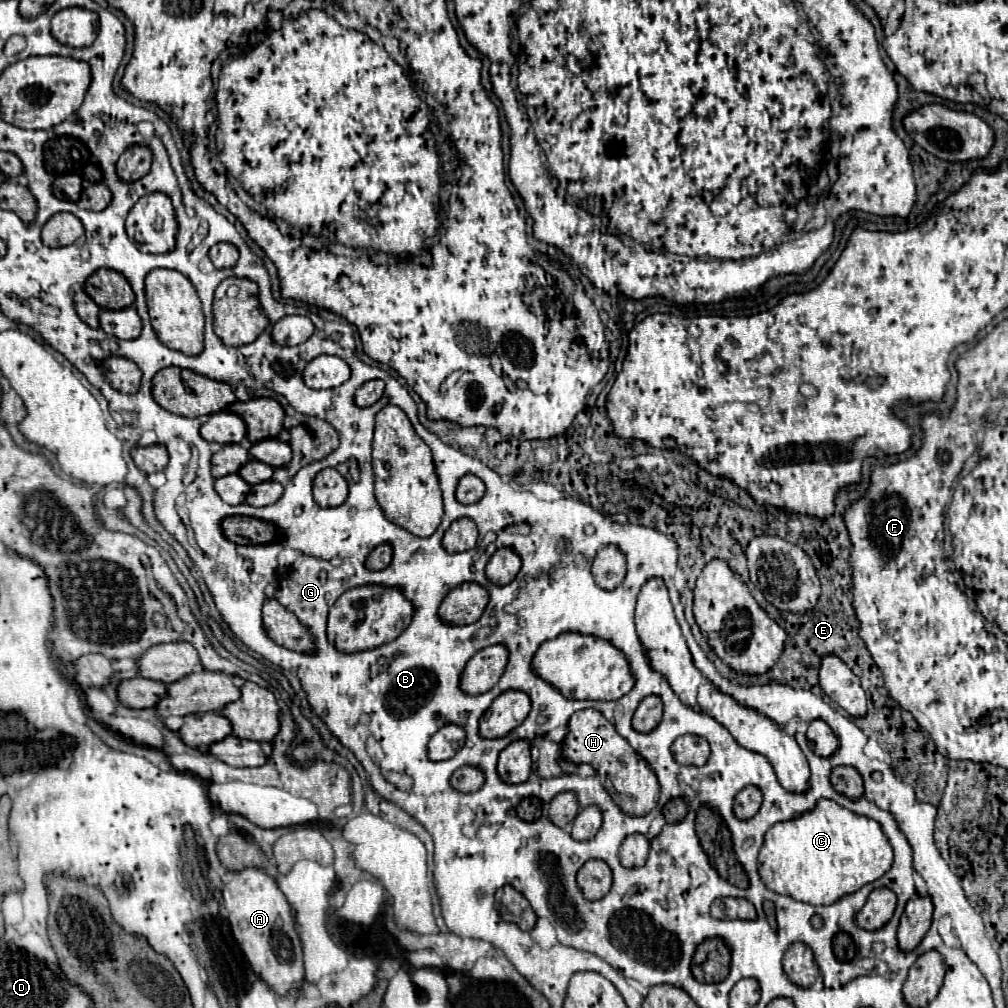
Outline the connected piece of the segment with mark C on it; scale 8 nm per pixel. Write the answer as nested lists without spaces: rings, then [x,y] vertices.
[[[821,799],[813,811],[803,813],[793,821],[773,825],[767,831],[765,843],[759,851],[759,877],[765,883],[765,887],[769,891],[793,897],[795,901],[809,905],[831,905],[843,895],[855,893],[863,885],[879,879],[889,871],[891,865],[893,849],[887,837],[883,835],[881,825],[869,817],[851,813],[849,809],[839,807],[835,801],[829,799]]]

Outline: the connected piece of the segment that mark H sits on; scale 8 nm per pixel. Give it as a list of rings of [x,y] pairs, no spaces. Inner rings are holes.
[[[583,709],[571,715],[567,723],[565,741],[561,743],[561,759],[571,761],[575,765],[589,763],[597,771],[605,791],[625,815],[641,817],[655,809],[659,799],[659,783],[655,773],[649,769],[647,761],[633,753],[631,745],[595,709]]]

